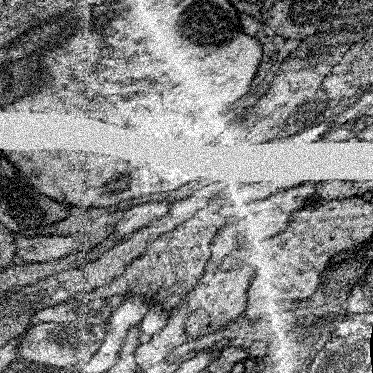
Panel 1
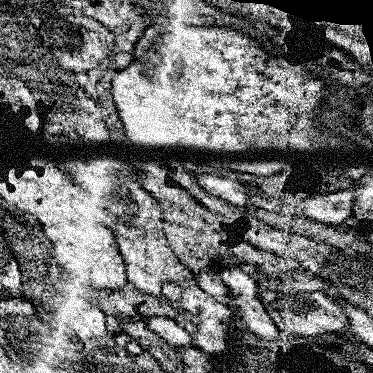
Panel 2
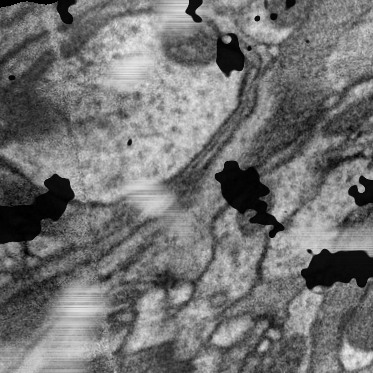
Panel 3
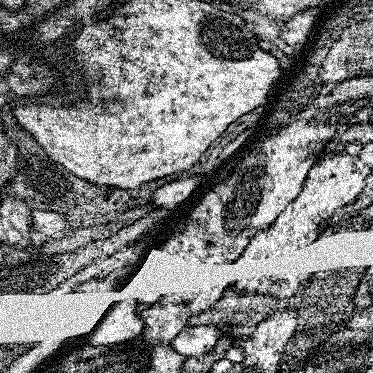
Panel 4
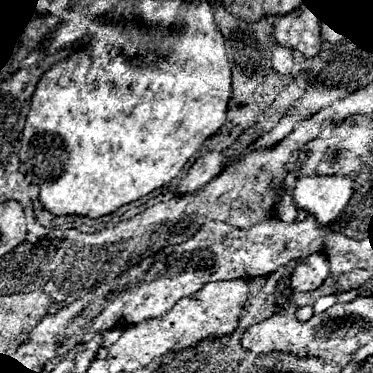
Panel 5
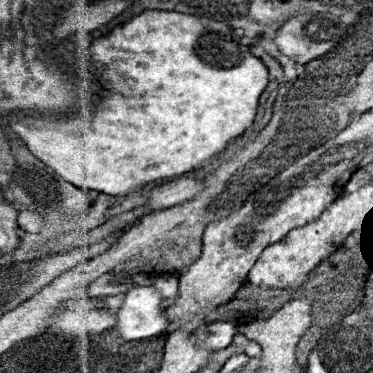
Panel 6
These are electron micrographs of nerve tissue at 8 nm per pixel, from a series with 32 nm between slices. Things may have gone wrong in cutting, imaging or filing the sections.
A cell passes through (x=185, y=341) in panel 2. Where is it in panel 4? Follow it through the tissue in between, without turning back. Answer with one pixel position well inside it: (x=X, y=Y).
(x=192, y=341)

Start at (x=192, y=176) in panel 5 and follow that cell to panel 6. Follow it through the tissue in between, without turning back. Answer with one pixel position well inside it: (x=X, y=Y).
(x=167, y=196)

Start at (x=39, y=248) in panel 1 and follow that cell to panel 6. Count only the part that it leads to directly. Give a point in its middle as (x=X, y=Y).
(x=29, y=222)

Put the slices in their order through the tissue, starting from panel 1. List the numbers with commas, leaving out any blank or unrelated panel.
1, 2, 3, 4, 5, 6

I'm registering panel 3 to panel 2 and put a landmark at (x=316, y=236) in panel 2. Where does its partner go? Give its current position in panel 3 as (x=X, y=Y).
(x=65, y=266)

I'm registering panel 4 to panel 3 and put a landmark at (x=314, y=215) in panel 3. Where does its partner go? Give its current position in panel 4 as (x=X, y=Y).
(x=296, y=217)

